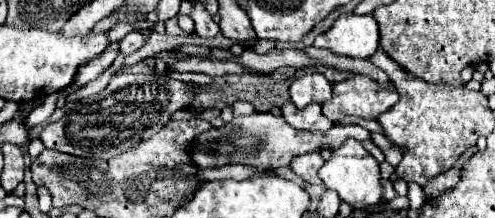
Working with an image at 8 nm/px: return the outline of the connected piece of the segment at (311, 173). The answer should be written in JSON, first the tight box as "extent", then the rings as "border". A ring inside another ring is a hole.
{"extent":[292,153,324,183],"border":[[[304,153],[304,155],[298,155],[292,159],[292,171],[308,181],[308,183],[320,183],[320,177],[318,177],[318,169],[324,165],[324,159],[320,153]]]}

